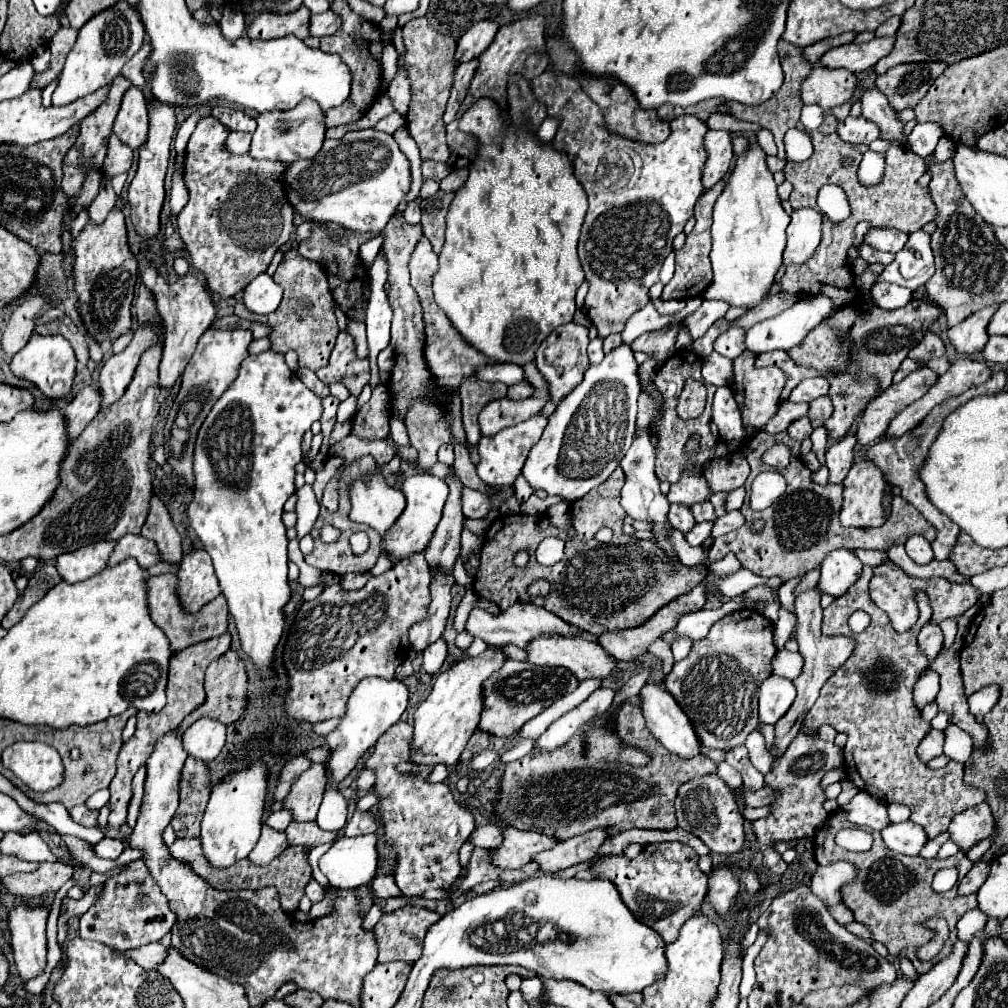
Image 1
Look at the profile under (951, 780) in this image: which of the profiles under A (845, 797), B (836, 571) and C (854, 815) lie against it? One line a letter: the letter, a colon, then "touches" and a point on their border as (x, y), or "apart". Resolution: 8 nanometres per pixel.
A: touches (852, 782)
B: touches (853, 583)
C: touches (870, 794)

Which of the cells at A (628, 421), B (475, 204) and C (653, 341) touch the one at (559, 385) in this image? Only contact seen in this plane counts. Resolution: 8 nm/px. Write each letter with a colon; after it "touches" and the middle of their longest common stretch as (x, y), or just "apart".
A: touches (577, 385)
B: touches (547, 336)
C: apart

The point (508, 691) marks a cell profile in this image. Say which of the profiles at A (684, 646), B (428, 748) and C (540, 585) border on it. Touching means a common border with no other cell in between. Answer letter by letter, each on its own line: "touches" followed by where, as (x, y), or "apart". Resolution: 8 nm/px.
A: apart
B: touches (483, 693)
C: apart

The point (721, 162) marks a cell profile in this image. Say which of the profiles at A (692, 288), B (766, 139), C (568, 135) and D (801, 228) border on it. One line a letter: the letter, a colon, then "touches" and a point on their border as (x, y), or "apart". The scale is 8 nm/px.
A: touches (713, 185)
B: apart
C: touches (705, 161)
D: apart

